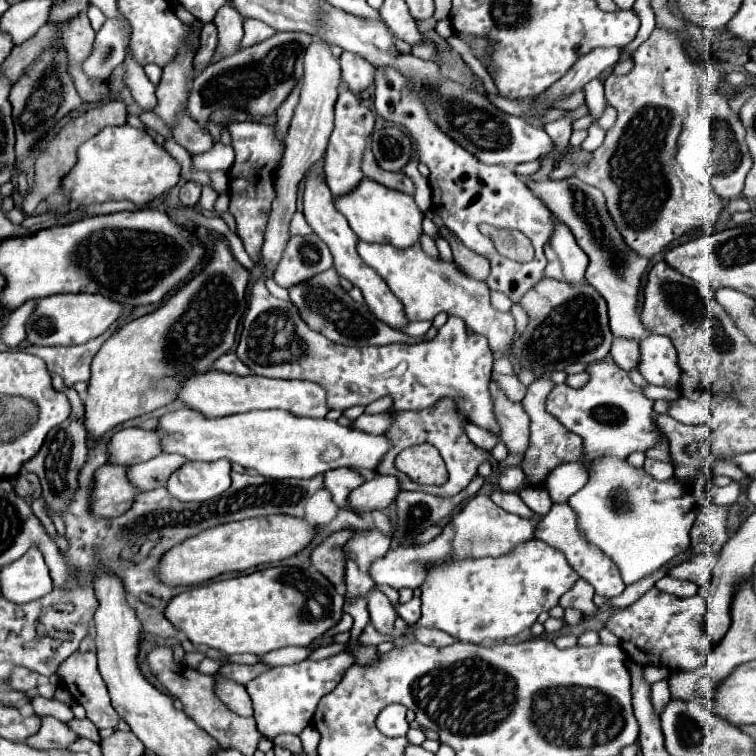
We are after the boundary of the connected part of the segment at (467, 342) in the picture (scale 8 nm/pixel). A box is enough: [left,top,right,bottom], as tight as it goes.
[235,277,499,435]

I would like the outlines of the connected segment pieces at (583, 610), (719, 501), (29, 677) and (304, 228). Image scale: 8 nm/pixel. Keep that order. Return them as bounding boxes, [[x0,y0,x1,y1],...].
[[559,579,597,617],[709,481,743,505],[7,667,39,693],[291,213,313,235]]

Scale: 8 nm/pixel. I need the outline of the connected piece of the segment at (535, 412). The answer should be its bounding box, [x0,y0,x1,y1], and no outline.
[523,379,583,485]

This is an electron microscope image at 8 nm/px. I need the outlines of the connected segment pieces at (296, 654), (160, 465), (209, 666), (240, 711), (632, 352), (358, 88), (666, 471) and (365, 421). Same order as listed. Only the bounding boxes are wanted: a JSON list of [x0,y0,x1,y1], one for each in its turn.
[[263,647,311,667],[129,453,187,491],[195,657,223,675],[217,681,253,717],[611,339,639,371],[339,51,373,95],[645,459,673,481],[353,411,393,435]]

